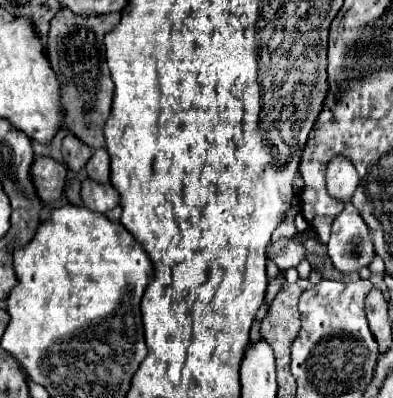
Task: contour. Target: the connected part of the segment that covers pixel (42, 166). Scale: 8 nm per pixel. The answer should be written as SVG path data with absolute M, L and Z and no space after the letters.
M36 156L30 166L30 176L36 188L36 194L42 202L50 204L62 198L66 186L66 166L44 156Z

